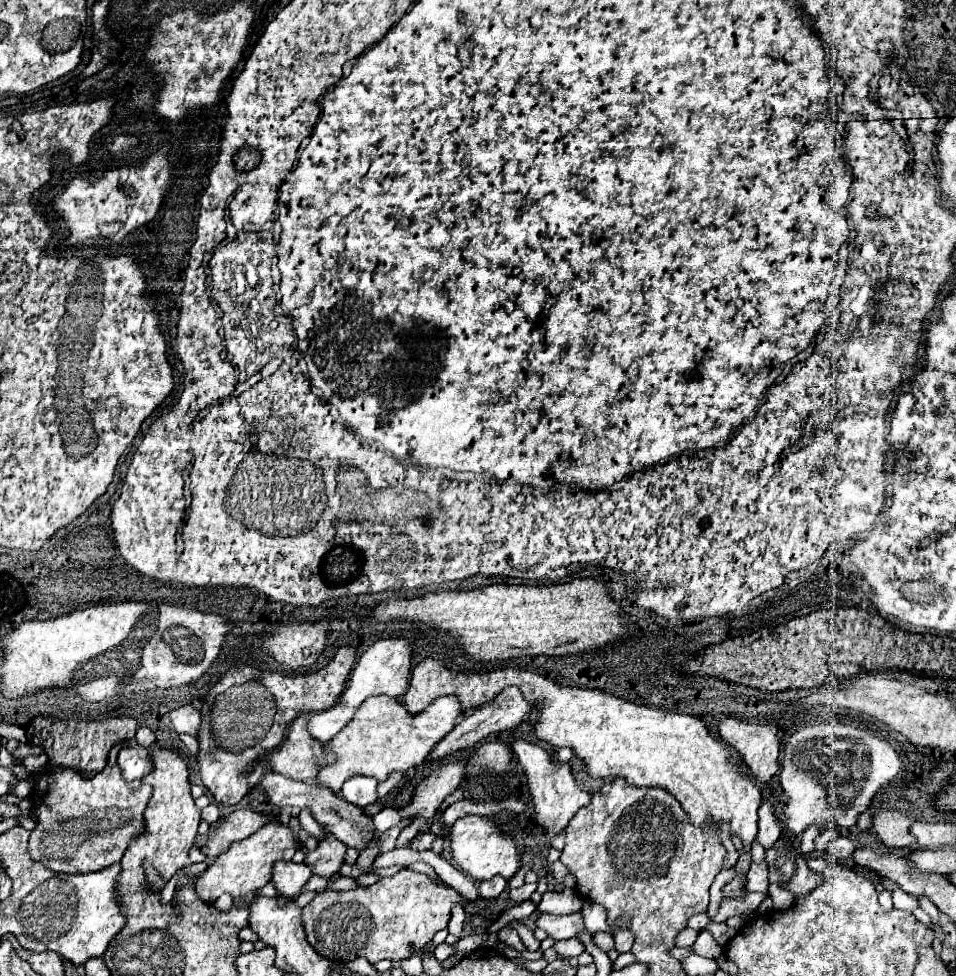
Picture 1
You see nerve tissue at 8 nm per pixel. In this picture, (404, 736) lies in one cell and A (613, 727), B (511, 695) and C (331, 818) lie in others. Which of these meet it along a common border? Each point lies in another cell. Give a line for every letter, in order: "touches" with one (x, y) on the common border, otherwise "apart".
A: touches (433, 700)
B: touches (443, 738)
C: touches (327, 787)

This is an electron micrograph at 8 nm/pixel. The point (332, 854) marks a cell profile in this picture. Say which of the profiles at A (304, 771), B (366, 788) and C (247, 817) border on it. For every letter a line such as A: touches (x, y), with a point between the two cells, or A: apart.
A: apart
B: apart
C: apart

